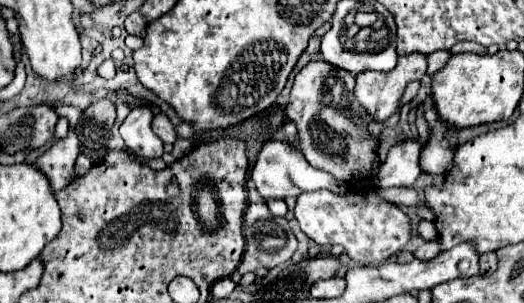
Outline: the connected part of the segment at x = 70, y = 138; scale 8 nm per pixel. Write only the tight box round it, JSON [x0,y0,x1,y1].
[35,133,79,191]

